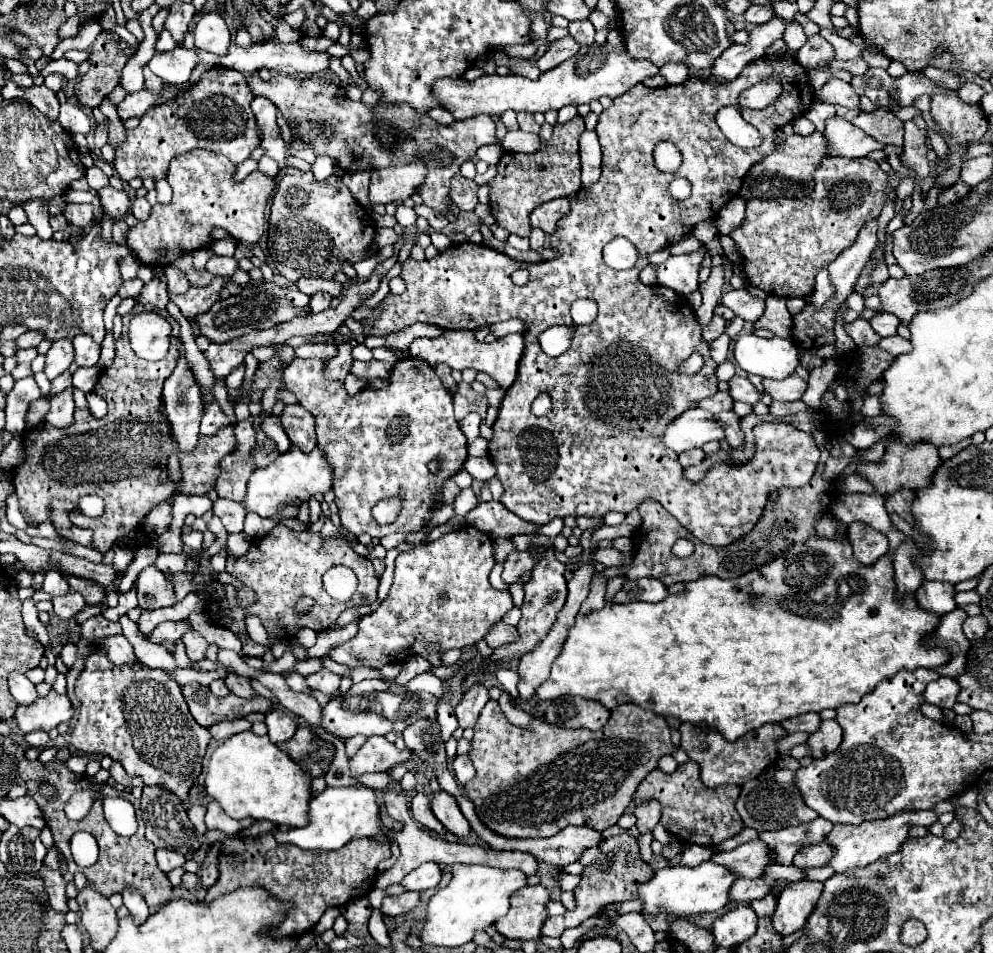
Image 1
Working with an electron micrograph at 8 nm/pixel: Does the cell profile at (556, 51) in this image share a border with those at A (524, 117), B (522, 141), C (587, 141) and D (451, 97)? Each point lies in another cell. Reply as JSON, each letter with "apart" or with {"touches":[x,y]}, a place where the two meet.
{"A":"apart","B":"apart","C":"apart","D":{"touches":[562,62]}}

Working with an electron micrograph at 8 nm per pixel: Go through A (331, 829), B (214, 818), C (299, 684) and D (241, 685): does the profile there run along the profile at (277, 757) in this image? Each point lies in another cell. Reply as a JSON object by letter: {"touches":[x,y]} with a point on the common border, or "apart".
{"A":{"touches":[306,817]},"B":{"touches":[229,815]},"C":"apart","D":"apart"}

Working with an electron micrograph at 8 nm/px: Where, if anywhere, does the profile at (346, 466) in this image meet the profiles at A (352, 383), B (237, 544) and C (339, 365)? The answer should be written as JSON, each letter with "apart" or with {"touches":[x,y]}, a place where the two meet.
{"A":{"touches":[348,393]},"B":"apart","C":{"touches":[329,378]}}

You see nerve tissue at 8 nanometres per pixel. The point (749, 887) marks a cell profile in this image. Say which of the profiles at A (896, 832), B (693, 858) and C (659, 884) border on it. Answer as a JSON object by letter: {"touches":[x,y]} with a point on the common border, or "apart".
{"A":"apart","B":"apart","C":{"touches":[729,889]}}

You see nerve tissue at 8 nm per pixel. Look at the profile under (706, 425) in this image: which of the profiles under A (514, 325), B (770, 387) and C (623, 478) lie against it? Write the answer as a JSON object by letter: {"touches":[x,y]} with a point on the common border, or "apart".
{"A":"apart","B":"apart","C":{"touches":[665,429]}}

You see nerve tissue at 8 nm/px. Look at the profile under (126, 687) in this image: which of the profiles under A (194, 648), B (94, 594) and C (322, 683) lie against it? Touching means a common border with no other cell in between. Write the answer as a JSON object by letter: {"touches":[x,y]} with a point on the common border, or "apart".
{"A":"apart","B":"apart","C":"apart"}

